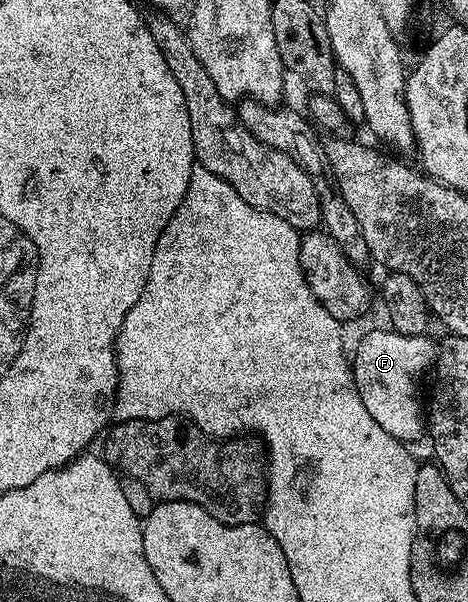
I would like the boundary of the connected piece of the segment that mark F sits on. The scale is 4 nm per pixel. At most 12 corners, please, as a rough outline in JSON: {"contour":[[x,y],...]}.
{"contour":[[369,332],[352,353],[367,414],[396,440],[427,428],[428,335]]}

